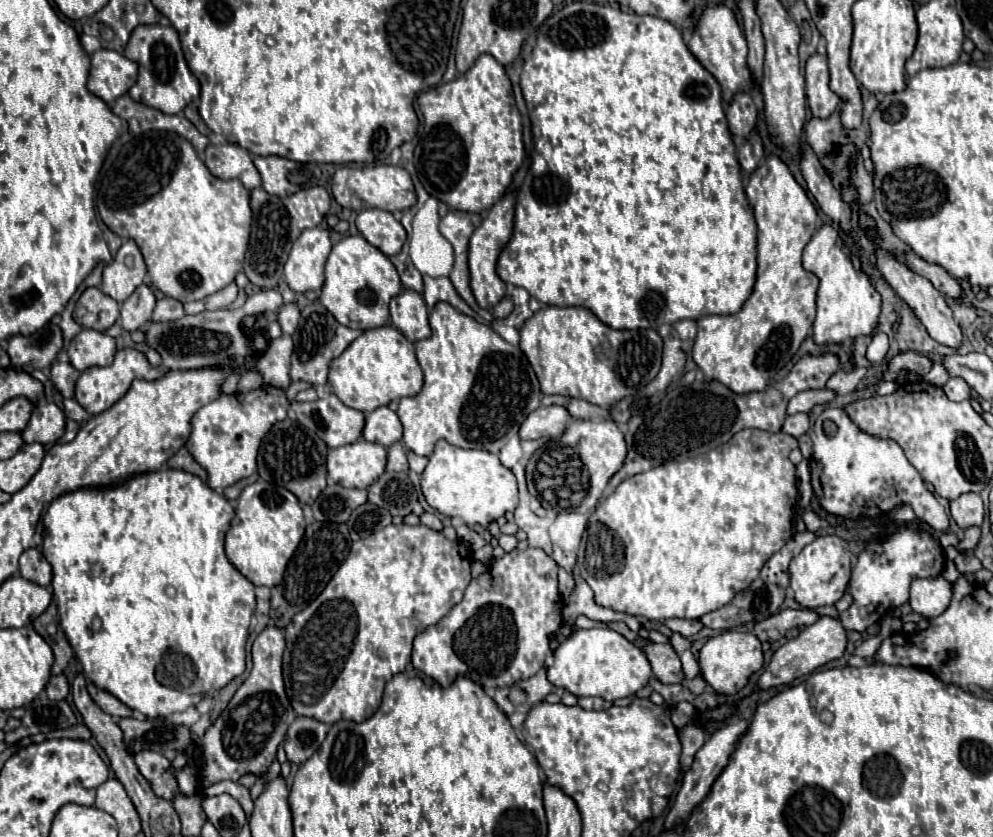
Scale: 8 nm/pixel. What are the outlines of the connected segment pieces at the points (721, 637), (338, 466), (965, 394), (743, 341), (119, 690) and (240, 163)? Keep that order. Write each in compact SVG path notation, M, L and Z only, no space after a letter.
M728 630L722 632L714 638L710 638L698 656L700 672L704 680L710 684L712 690L718 694L736 694L740 692L748 678L758 672L764 664L764 654L762 654L762 642L752 634L752 632L740 632L740 630Z
M358 440L328 452L328 476L344 488L368 488L386 470L388 450L380 444Z
M950 378L942 390L950 400L956 400L956 402L970 398L970 386L962 378Z
M770 154L762 166L758 166L746 184L746 196L754 208L754 218L758 224L758 276L752 296L744 302L738 314L730 316L704 316L698 320L698 336L694 342L694 362L706 374L706 380L718 380L726 384L736 394L748 394L762 390L772 376L796 354L802 340L808 334L808 328L816 316L816 292L818 278L816 274L804 270L802 250L816 232L818 214L804 188L796 182L788 166L776 156Z
M160 468L154 472L136 474L116 486L84 486L66 492L54 498L48 512L44 514L46 548L42 552L46 552L46 560L52 564L52 596L58 609L60 626L64 634L70 636L70 646L74 648L86 678L92 680L98 688L114 694L128 708L142 712L146 718L184 712L186 708L196 706L204 696L212 696L232 678L244 672L244 646L248 640L248 628L252 612L256 608L256 598L254 584L244 578L224 554L224 534L232 518L234 508L224 494L212 490L198 476L176 468Z
M210 144L206 148L204 162L214 176L222 180L238 178L248 190L254 190L262 184L260 174L252 164L252 154L244 148L238 148L238 144L222 144L222 146Z

